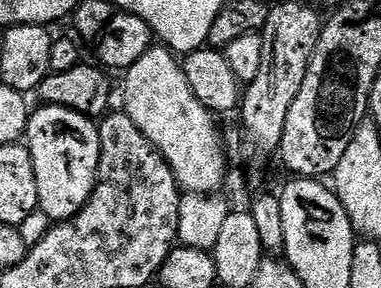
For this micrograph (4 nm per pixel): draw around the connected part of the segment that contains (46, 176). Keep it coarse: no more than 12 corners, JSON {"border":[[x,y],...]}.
{"border":[[45,104],[24,139],[38,208],[51,223],[85,208],[98,183],[98,127]]}

